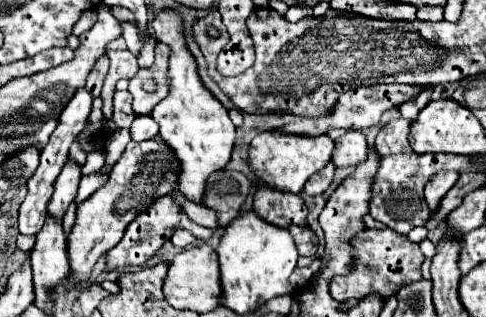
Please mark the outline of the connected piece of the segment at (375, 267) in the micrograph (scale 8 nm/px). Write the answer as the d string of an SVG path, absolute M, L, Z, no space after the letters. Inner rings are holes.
M367 229L359 239L355 239L355 271L351 275L333 279L331 281L331 295L337 301L347 301L355 297L363 297L373 293L379 293L383 297L395 295L401 287L419 281L421 279L421 265L425 261L419 243L409 241L405 235L399 235L391 229Z

